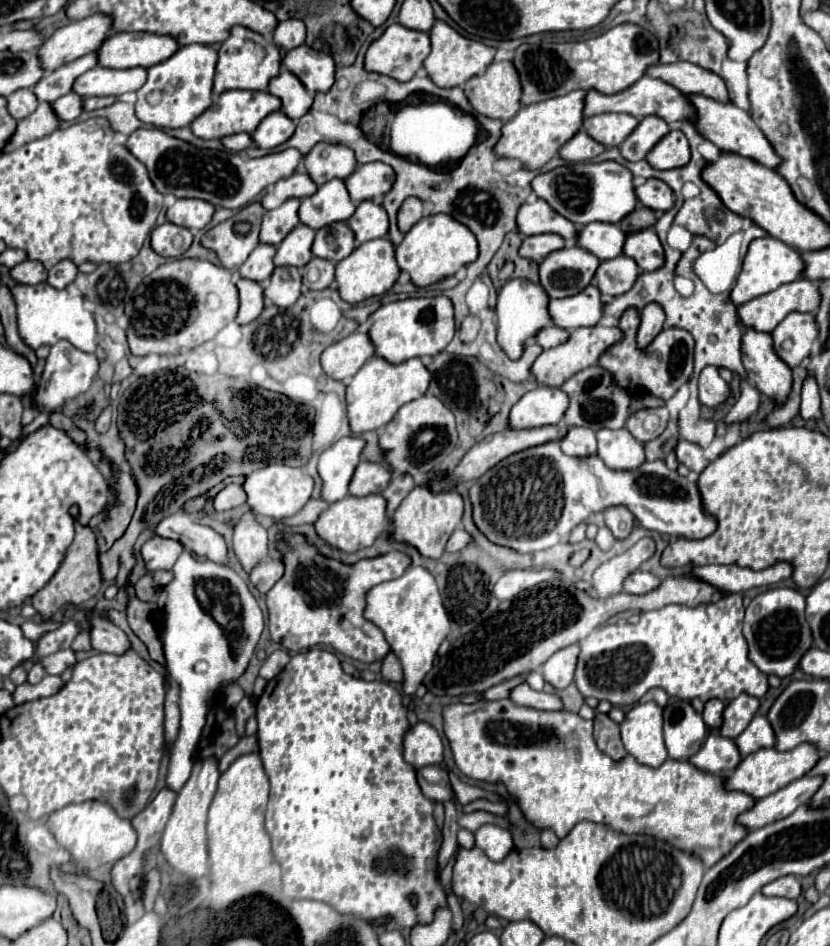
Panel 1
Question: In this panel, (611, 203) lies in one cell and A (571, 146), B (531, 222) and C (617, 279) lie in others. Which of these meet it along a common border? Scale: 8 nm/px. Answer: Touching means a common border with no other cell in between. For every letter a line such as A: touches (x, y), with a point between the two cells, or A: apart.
A: touches (578, 162)
B: touches (556, 212)
C: apart

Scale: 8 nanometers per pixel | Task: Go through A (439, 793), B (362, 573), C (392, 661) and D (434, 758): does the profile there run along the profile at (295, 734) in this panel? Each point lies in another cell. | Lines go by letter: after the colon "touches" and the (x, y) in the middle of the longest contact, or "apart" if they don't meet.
A: touches (421, 789)
B: touches (319, 646)
C: touches (386, 680)
D: touches (402, 750)

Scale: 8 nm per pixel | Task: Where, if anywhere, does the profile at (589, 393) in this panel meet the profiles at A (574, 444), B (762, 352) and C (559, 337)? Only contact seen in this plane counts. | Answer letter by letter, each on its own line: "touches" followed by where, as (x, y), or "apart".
A: touches (581, 426)
B: apart
C: apart

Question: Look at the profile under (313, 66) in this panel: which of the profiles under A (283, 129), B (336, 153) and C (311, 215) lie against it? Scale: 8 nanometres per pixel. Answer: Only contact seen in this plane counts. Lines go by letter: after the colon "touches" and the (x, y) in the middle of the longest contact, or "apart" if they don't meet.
A: apart
B: apart
C: apart

